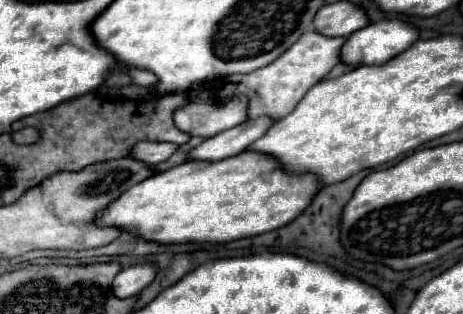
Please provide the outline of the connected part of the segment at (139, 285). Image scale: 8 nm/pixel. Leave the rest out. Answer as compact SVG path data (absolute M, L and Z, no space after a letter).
M136 264L130 268L124 268L116 278L114 278L114 294L118 298L128 298L128 296L136 296L138 292L142 292L148 284L152 284L152 280L156 278L158 268L156 264Z

